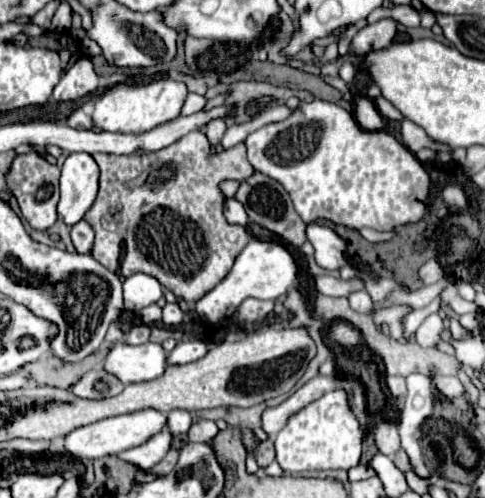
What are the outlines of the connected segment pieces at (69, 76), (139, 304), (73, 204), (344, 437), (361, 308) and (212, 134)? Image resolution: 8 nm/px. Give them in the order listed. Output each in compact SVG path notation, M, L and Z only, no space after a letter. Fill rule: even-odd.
M79 59L63 73L61 81L53 89L53 99L69 101L69 99L85 97L87 93L93 93L97 89L97 83L99 83L99 77L95 75L91 61Z
M135 273L125 279L125 309L139 311L161 297L161 285L155 277L145 273Z
M69 153L59 179L59 215L67 225L83 219L99 191L99 167L89 153Z
M343 389L331 391L287 421L287 425L275 437L277 463L281 469L301 473L319 469L351 469L359 465L363 431L347 405L347 397L349 393Z
M357 291L349 297L349 303L351 303L351 309L357 311L357 313L371 313L373 311L373 301L369 297L367 291Z
M215 119L215 121L211 121L207 127L205 127L205 135L207 135L207 139L209 139L209 143L215 147L215 145L219 145L219 141L223 139L223 133L225 133L225 121L223 119Z

